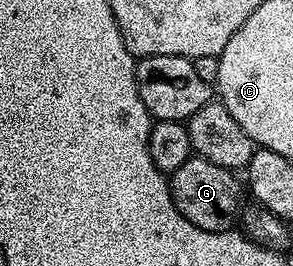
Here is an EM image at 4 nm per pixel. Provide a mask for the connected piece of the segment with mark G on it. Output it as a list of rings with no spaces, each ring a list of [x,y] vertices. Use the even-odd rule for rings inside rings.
[[[192,157],[180,165],[180,169],[169,172],[168,182],[172,201],[180,213],[192,225],[205,231],[229,231],[239,222],[244,210],[242,203],[242,183],[239,176],[227,167],[212,165],[212,161]]]

